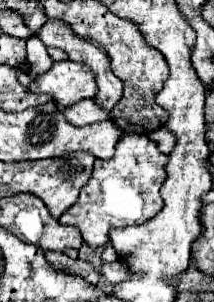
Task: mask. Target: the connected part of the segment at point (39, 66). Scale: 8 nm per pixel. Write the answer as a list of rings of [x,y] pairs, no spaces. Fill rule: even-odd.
[[[30,36],[26,42],[28,42],[28,60],[18,68],[18,82],[24,88],[30,86],[34,76],[40,76],[42,72],[50,70],[50,66],[54,64],[52,58],[48,56],[44,42],[38,36]]]

